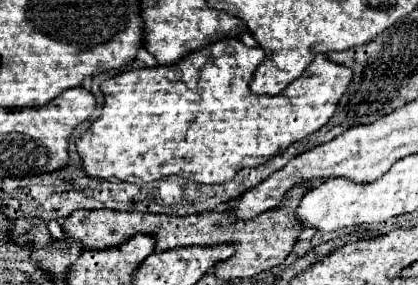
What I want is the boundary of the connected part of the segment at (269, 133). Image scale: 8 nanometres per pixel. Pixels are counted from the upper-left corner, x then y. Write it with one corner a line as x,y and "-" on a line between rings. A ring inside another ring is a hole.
220,39
198,51
188,53
180,63
166,67
130,69
102,81
104,93
102,115
82,133
76,147
82,157
84,171
98,179
118,179
132,185
152,183
166,175
182,175
196,183
232,181
238,169
264,165
276,153
292,143
318,131
336,111
336,103
352,81
352,71
336,65
324,55
316,55
304,79
296,79
278,97
256,97
250,93
250,79
264,61
260,47
246,47
240,39

